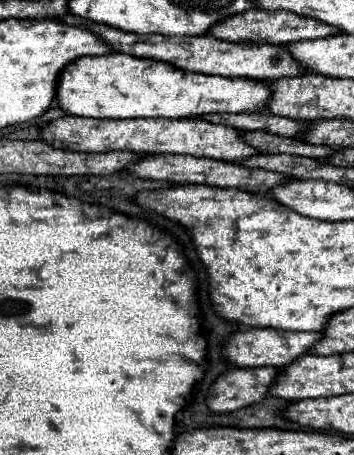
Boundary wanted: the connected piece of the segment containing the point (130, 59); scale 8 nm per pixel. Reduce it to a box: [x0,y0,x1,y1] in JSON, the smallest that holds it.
[55,54,271,118]

